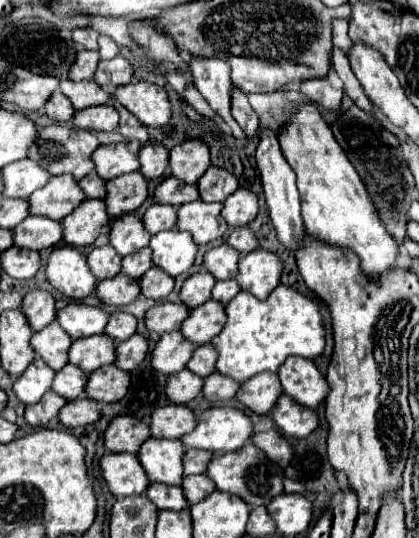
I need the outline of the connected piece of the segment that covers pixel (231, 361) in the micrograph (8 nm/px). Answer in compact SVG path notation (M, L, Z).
M280 284L266 300L258 300L242 290L226 304L226 314L228 322L212 344L220 354L216 370L236 382L246 382L264 370L276 372L288 356L318 358L324 352L326 330L318 300L300 294L290 286Z

